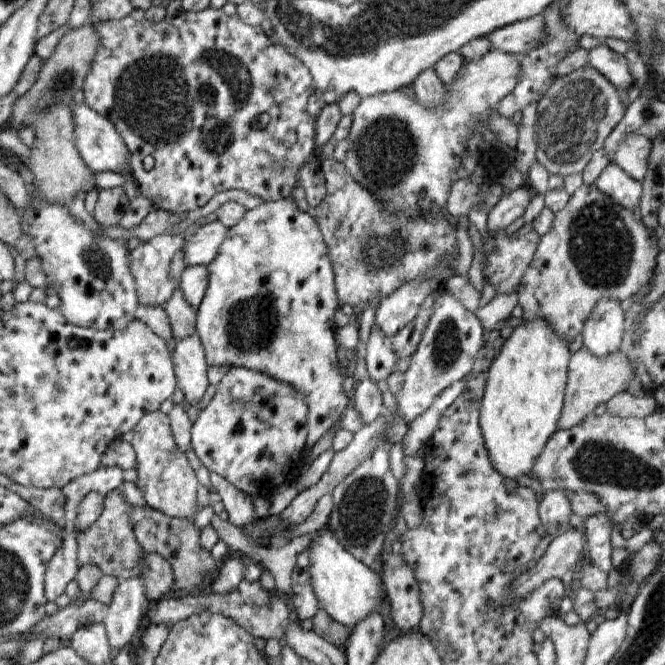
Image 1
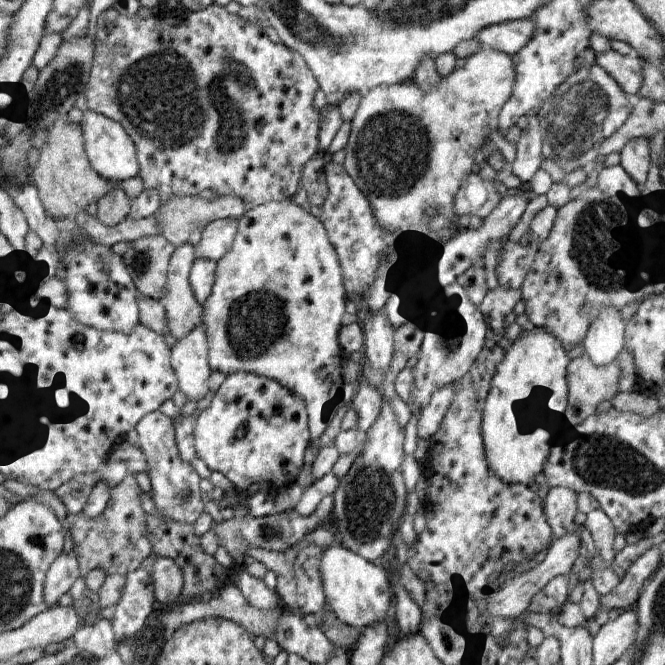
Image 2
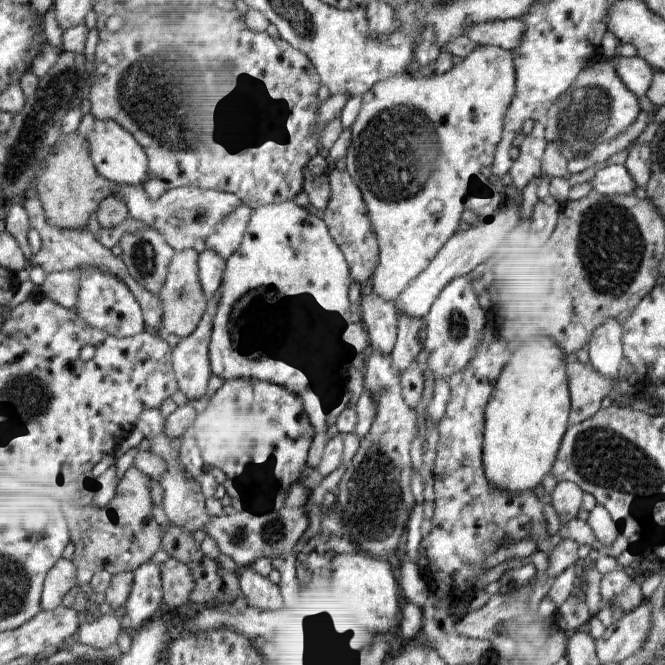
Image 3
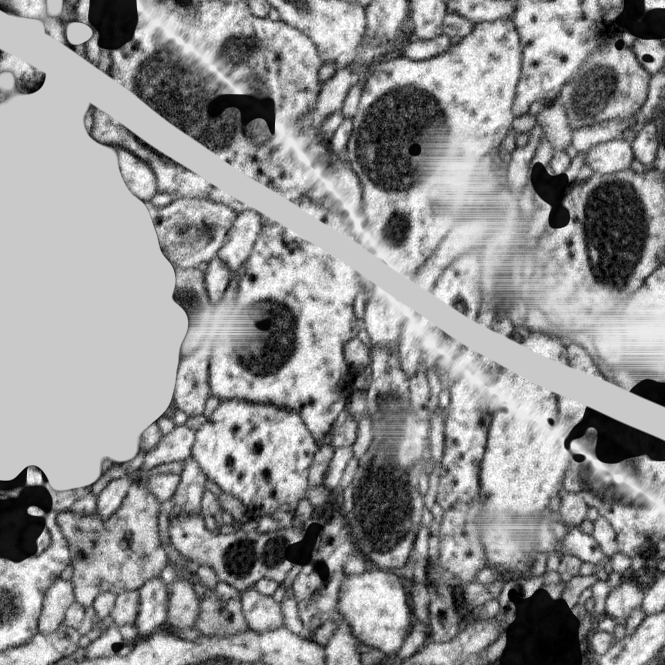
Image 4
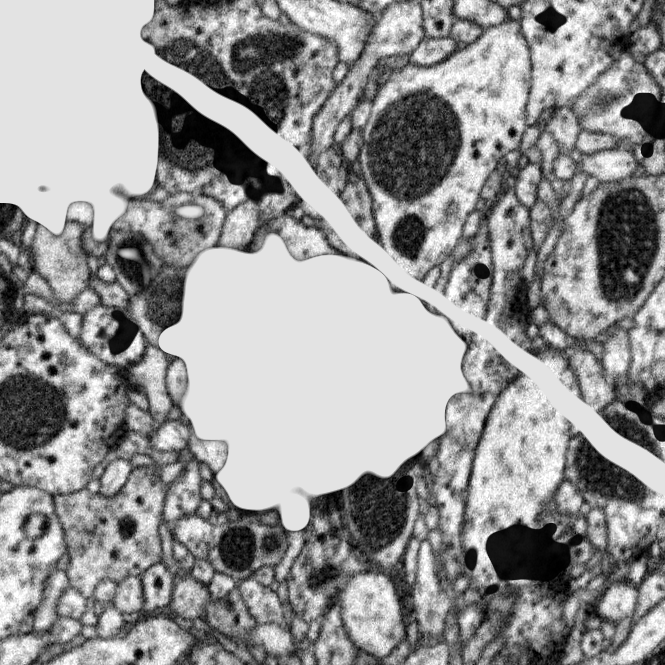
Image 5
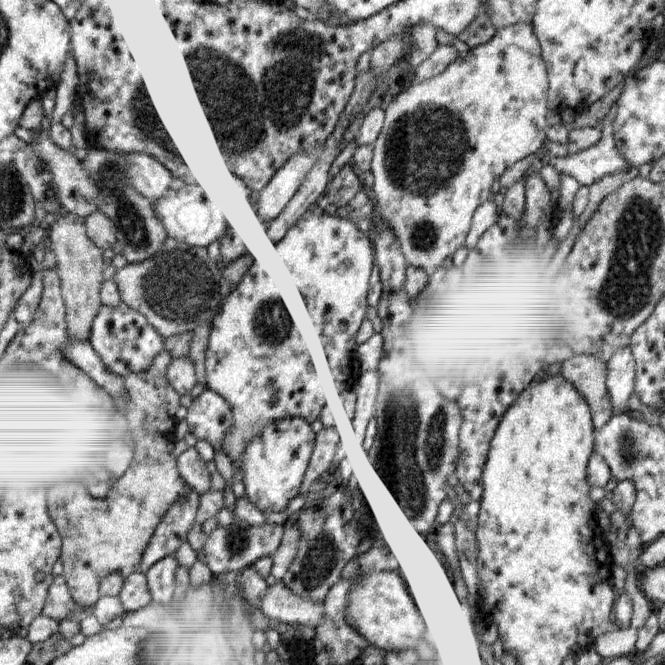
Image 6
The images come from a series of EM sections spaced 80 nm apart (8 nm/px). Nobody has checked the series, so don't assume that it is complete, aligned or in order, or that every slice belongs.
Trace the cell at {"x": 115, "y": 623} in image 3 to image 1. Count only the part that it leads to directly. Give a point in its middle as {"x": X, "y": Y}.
{"x": 92, "y": 643}

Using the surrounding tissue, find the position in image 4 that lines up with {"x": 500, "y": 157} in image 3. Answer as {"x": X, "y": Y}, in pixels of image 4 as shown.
{"x": 501, "y": 138}

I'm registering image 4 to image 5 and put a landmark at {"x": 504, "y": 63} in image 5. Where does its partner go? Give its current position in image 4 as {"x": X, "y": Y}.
{"x": 498, "y": 54}

